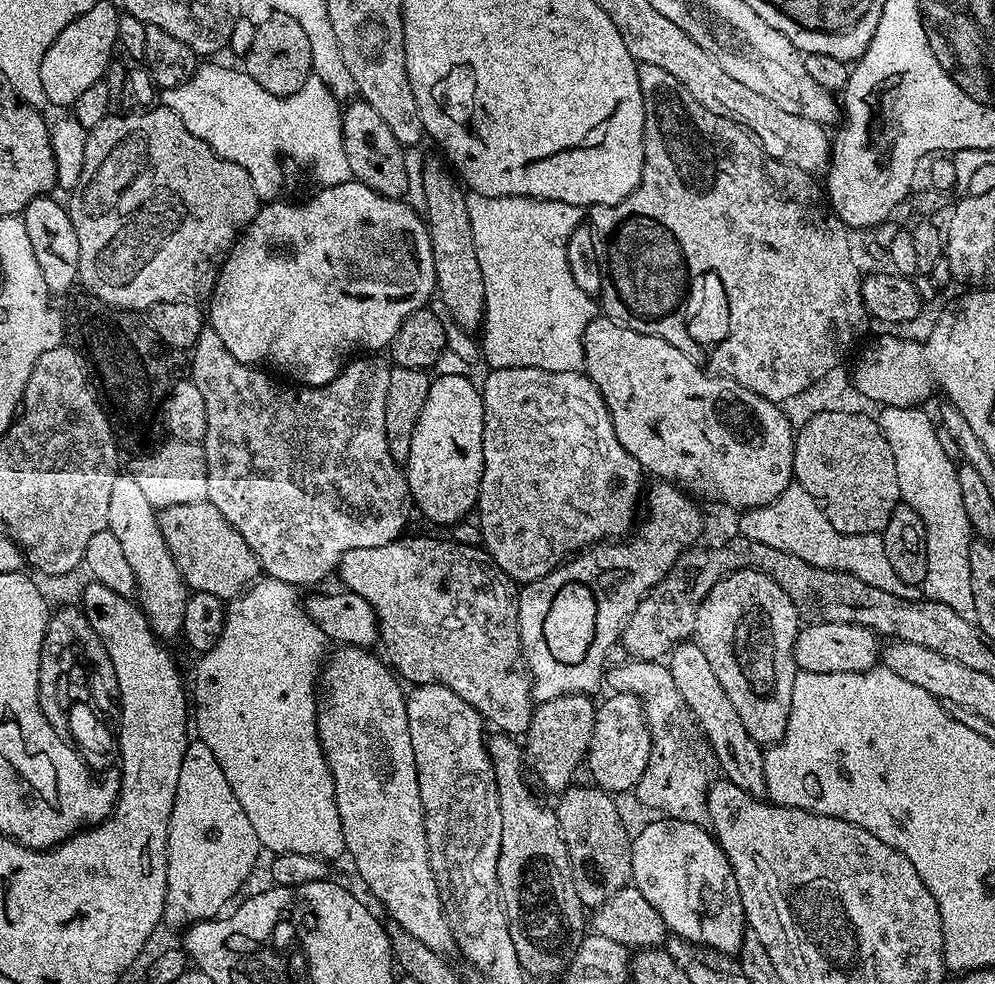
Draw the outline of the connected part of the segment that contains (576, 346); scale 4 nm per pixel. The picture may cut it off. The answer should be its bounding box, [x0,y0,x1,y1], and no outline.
[468,196,598,372]

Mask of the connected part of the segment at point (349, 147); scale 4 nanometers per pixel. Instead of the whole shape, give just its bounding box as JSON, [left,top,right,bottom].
[340,98,408,200]

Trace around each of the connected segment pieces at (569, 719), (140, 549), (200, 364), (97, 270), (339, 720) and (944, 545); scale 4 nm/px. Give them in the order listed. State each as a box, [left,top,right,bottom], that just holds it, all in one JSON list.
[[522,694,597,794],[107,472,188,640],[190,326,410,586],[66,106,262,310],[316,646,454,954],[878,407,975,618]]

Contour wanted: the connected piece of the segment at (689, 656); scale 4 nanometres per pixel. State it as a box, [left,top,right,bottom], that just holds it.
[666,642,767,797]

